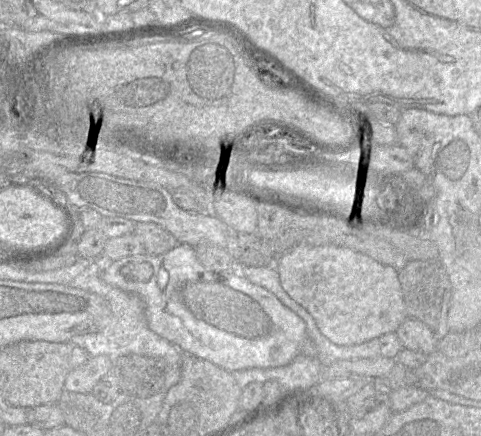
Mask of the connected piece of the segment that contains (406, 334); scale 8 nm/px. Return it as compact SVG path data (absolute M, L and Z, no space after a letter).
M407 317L395 331L403 348L430 355L439 343L438 338L425 323Z

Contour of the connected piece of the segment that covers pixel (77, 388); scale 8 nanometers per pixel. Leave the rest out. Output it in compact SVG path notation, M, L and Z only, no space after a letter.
M106 355L90 357L80 367L70 370L66 377L64 390L82 394L91 394L97 382L112 373L113 361Z

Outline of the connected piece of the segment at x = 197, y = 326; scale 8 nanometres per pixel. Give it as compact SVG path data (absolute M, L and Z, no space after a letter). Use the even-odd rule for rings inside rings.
M178 244L158 256L134 255L117 261L104 261L101 279L112 287L140 297L148 327L154 333L176 345L183 354L207 360L227 371L285 366L300 354L301 343L308 337L303 319L274 294L253 284L236 269L207 270L200 263L195 248L187 244Z

